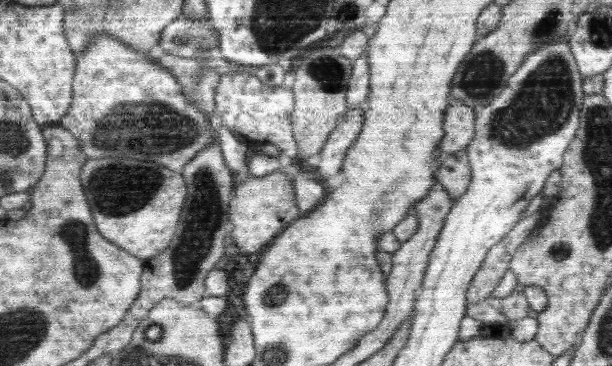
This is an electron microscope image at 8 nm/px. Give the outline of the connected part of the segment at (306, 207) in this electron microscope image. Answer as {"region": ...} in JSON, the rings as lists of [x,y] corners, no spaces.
{"region":[[[293,164],[281,169],[292,178],[293,184],[296,185],[296,204],[301,212],[307,215],[323,203],[329,189],[325,188],[317,172],[302,171]]]}

